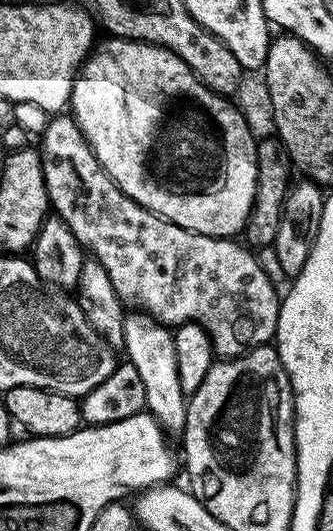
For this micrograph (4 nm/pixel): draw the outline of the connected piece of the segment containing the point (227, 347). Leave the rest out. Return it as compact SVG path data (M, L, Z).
M56 115L49 121L52 122L45 127L38 148L51 212L70 227L80 246L106 267L106 275L110 275L110 283L114 283L114 291L121 301L147 313L162 325L175 327L188 321L198 323L212 340L213 354L220 359L240 357L275 338L282 297L277 285L270 283L270 275L262 271L259 256L251 248L240 246L236 239L211 237L183 229L157 213L151 213L129 199L112 182L82 135L75 117Z

